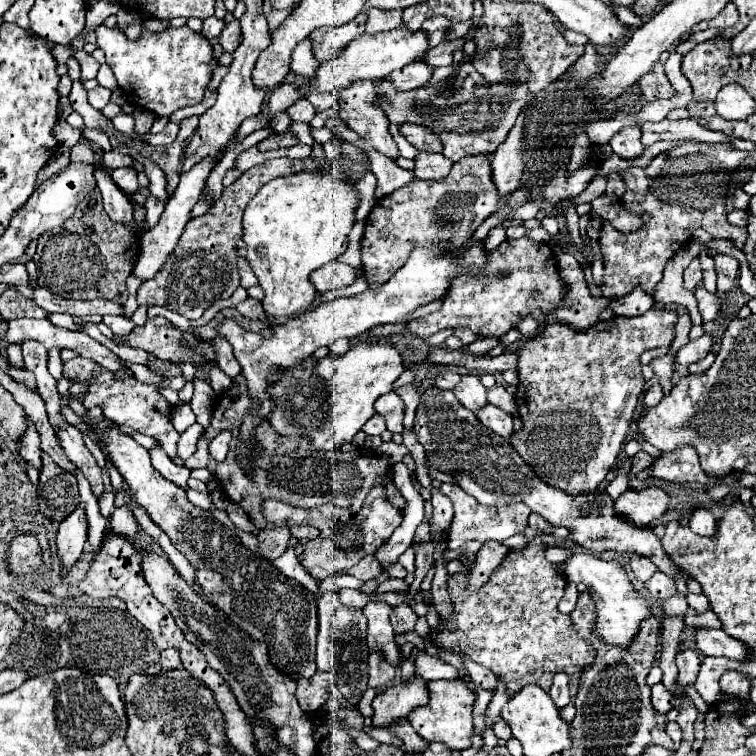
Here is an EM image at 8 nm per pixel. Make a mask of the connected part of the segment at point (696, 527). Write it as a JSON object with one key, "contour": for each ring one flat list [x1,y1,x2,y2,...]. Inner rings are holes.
{"contour":[[698,507,698,509,688,511,686,515,688,515,688,519,690,519,690,529,692,529,692,533,702,535,702,537,710,537,710,539,716,535,716,519,714,519,712,511]]}

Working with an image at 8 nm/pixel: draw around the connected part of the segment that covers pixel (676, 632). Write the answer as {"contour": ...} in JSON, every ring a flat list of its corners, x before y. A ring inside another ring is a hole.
{"contour":[[664,613,662,621,660,621,660,635,662,635,662,651,660,651,660,669,664,671,664,679,662,683,666,685,668,691,672,691,676,695,676,677,678,677,678,669,676,669,676,653,680,651,680,633,684,629,684,617,670,617]]}

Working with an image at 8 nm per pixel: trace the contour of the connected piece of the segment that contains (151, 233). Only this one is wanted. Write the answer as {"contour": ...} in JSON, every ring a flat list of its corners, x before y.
{"contour":[[202,159,202,163,194,165,186,173,182,173,180,175,180,185,174,191,174,195,168,199,166,209,164,209,158,225,156,227,150,227,146,233,142,233,142,237,140,237,140,257,138,257,138,261,136,261,134,269,132,269,132,275,138,277,140,281,152,279,160,271,160,267,166,263,168,255,174,251,174,247,176,247,176,243,178,243,178,239,180,239,180,235,184,231,184,225,190,219,190,211,192,211,192,207,196,205,196,201,202,195,202,189,206,185,206,179,208,179,210,169,214,167,214,161,216,159]]}

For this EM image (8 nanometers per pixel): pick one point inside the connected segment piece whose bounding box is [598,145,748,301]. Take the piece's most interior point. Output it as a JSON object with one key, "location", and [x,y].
{"location":[681,198]}

